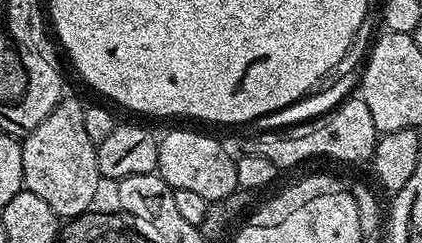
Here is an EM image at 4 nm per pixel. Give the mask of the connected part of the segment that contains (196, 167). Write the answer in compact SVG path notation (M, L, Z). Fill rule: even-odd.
M177 128L165 137L160 137L157 145L157 172L170 188L191 190L210 202L222 200L227 198L227 194L238 191L234 153L229 153L215 137L192 132L189 128Z

